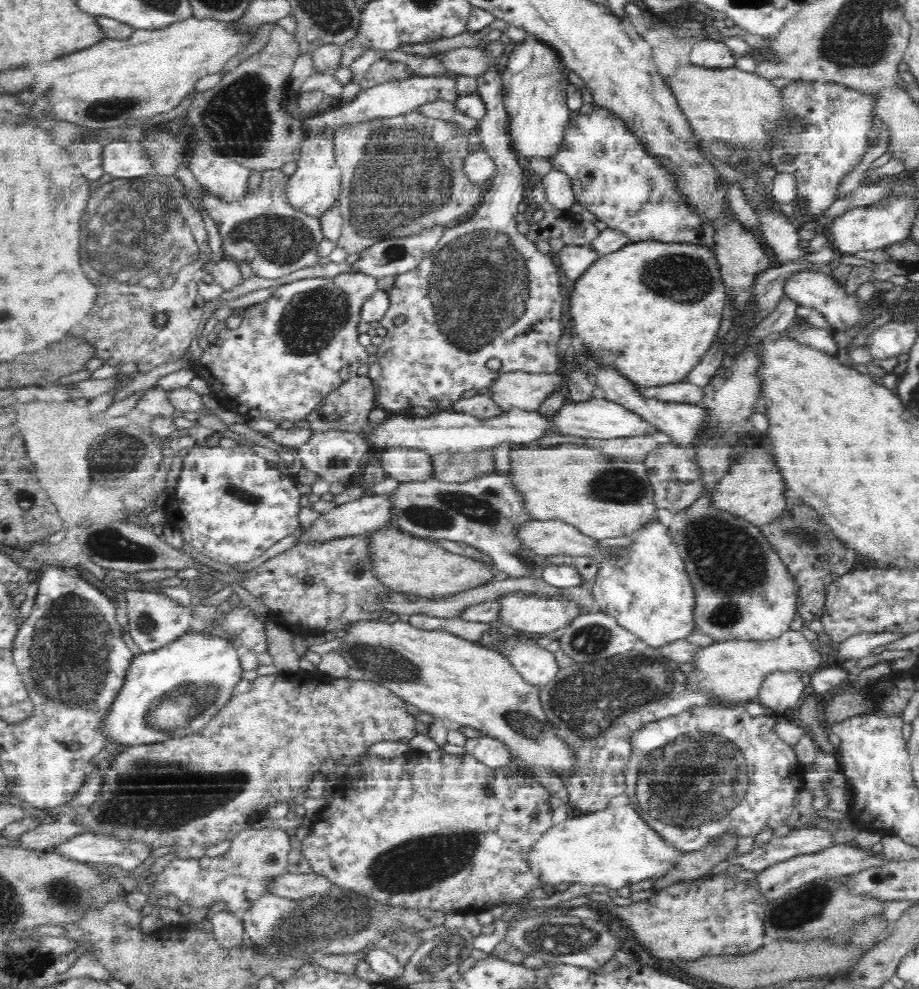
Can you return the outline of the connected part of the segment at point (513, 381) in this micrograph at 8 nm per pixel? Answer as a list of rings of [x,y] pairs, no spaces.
[[[559,368],[543,373],[516,372],[502,374],[487,391],[507,411],[538,413],[542,402],[560,394],[568,386],[566,382],[568,378]]]

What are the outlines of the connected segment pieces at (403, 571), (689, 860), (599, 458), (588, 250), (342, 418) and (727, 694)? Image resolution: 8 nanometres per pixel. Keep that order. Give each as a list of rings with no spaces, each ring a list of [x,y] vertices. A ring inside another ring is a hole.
[[[386,527],[373,532],[372,551],[376,575],[384,584],[396,589],[397,592],[414,593],[429,599],[442,598],[486,585],[496,578],[498,572],[493,563],[488,563],[484,559],[446,550],[431,539],[414,536],[396,527]]]
[[[728,838],[728,840],[722,840],[720,844],[710,844],[710,846],[704,846],[704,849],[689,852],[680,868],[652,881],[651,889],[656,893],[674,884],[691,881],[708,874],[718,862],[727,860],[733,853],[737,840],[738,838]]]
[[[564,444],[552,448],[512,448],[509,458],[511,468],[508,473],[516,481],[518,489],[524,491],[526,505],[535,519],[557,518],[598,539],[635,536],[640,530],[658,521],[659,508],[655,501],[654,487],[646,477],[647,468],[643,462],[613,457],[600,452],[596,447],[580,444]]]
[[[592,243],[566,245],[558,253],[558,259],[566,276],[572,280],[578,280],[603,255],[592,247]]]
[[[356,375],[323,398],[306,419],[316,433],[342,431],[366,436],[366,432],[371,428],[368,418],[376,404],[376,388],[372,378]]]
[[[786,630],[778,638],[762,640],[722,640],[715,641],[699,653],[697,664],[700,672],[692,672],[690,679],[703,688],[719,694],[719,701],[746,703],[757,700],[764,680],[778,672],[794,672],[803,677],[818,673],[824,666],[824,658],[815,644],[806,640],[798,630]]]

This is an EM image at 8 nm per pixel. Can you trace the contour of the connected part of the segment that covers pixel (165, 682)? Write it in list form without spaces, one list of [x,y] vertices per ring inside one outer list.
[[[186,630],[176,640],[164,644],[158,650],[136,655],[124,684],[121,696],[117,698],[104,733],[124,746],[140,743],[165,741],[172,737],[188,737],[208,724],[234,698],[234,688],[244,678],[242,650],[230,639],[210,634],[207,630]]]

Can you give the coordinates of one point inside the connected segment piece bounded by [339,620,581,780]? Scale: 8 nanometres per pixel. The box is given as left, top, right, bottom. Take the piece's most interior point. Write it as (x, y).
(445, 675)

